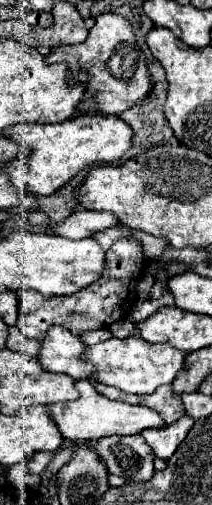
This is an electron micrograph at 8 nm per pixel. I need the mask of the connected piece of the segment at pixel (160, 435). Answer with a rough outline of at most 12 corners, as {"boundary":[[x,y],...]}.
{"boundary":[[194,420],[148,428],[142,436],[158,458],[168,460],[186,438]]}

